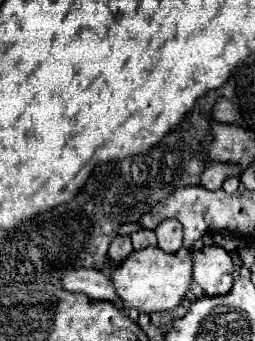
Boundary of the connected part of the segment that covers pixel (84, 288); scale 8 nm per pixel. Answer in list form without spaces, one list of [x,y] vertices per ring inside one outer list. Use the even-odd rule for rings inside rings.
[[[73,269],[63,275],[63,289],[71,293],[85,293],[91,299],[99,301],[111,301],[117,307],[121,307],[119,297],[115,295],[115,285],[111,279],[97,269]]]

